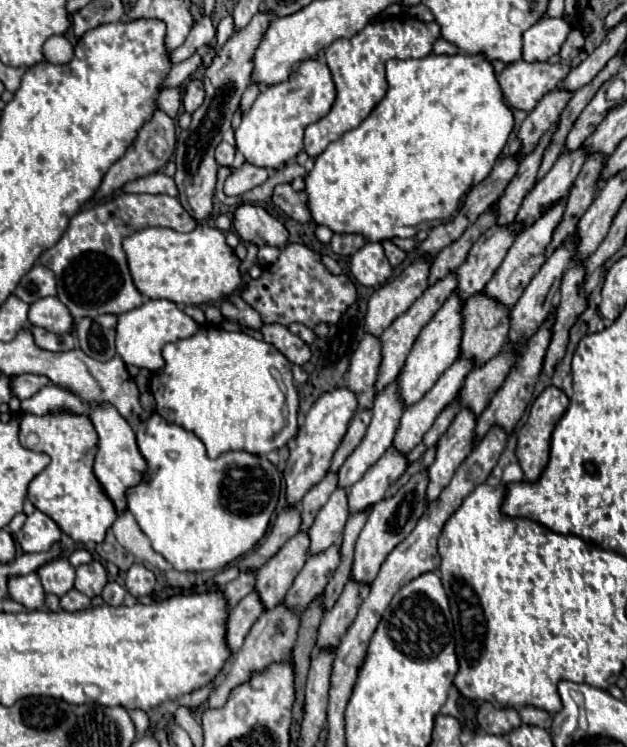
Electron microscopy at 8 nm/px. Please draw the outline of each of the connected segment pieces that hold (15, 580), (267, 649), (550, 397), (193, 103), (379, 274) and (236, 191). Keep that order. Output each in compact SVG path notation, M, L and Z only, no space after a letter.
M36 573L8 577L8 593L14 601L22 603L26 609L30 607L38 609L44 603L44 589Z
M278 605L272 611L262 611L260 619L252 625L248 637L244 639L242 649L238 651L238 655L234 657L234 661L226 667L226 675L224 675L222 685L212 691L212 695L208 699L208 707L212 707L212 709L224 707L226 701L230 699L230 693L232 693L234 687L238 687L240 683L248 683L248 679L252 679L254 673L268 669L272 663L286 661L290 657L290 653L292 653L298 625L300 625L300 617L294 615L294 613L290 613L284 605Z
M546 387L546 389L538 395L538 399L532 403L528 421L526 421L526 425L518 431L518 449L516 449L516 457L518 457L518 461L520 461L520 467L524 469L526 481L536 483L536 481L540 479L542 471L546 469L548 459L550 459L550 437L552 437L552 431L554 431L558 419L564 415L566 409L568 409L568 397L566 397L564 391L560 391L558 387Z
M192 79L188 85L186 85L186 91L184 91L184 97L182 97L182 103L184 103L184 109L188 113L194 113L206 99L206 91L204 91L204 83L202 79Z
M366 243L360 251L356 251L350 259L350 271L364 287L382 285L392 275L392 267L380 243Z
M244 163L240 169L234 169L228 175L228 179L224 183L224 193L226 195L242 195L242 193L258 187L266 179L268 179L266 169L250 165L250 163Z

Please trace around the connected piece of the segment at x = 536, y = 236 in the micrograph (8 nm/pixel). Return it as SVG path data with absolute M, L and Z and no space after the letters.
M564 199L560 203L556 203L554 207L550 207L548 211L544 211L544 215L532 227L526 227L524 231L520 231L516 235L516 239L514 239L512 247L508 249L502 265L496 269L496 273L492 275L492 279L486 283L486 287L482 291L486 297L490 297L490 299L498 301L500 305L504 305L506 311L510 311L516 305L516 301L520 299L520 295L524 293L524 289L528 287L528 283L532 281L536 271L546 261L544 247L548 247L548 239L552 239L552 231L556 229L556 223L560 223L562 213L564 213Z

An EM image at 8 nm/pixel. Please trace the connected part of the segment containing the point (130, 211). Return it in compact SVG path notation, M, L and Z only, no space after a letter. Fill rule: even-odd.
M124 193L106 199L104 203L96 203L90 209L78 211L70 219L60 241L40 255L40 263L54 271L58 281L58 299L70 309L76 321L102 313L120 315L144 303L144 297L132 283L122 239L144 227L192 231L196 225L196 219L192 219L174 197Z

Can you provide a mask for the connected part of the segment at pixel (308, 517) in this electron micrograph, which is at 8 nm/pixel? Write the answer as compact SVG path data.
M328 473L316 487L312 487L312 489L304 495L304 499L302 499L302 503L300 503L300 515L302 515L300 531L302 531L302 533L306 533L306 531L310 529L310 525L312 525L312 521L314 521L318 509L328 501L328 497L332 495L334 489L336 489L336 475Z

